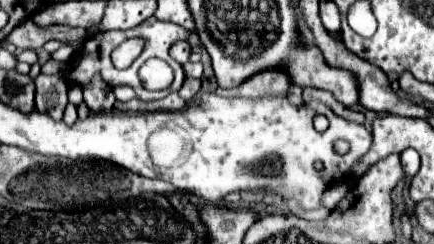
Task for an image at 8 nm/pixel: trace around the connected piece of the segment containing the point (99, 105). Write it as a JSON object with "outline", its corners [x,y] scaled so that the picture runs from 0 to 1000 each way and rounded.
{"outline":[[[214,324],[205,340],[205,357],[191,365],[191,398],[200,439],[210,447],[210,463],[256,463],[265,398],[260,398],[260,365],[251,348],[242,348],[233,324]]]}

